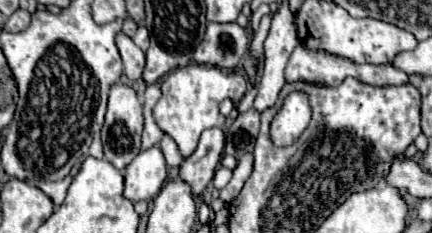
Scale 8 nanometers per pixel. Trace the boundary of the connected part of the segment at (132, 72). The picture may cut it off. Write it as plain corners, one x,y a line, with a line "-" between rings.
124,32
118,34
116,46
118,46
120,56
122,56
122,62
124,62
124,74
130,80
140,80
142,78
142,72
144,72
144,66
146,66
144,52

